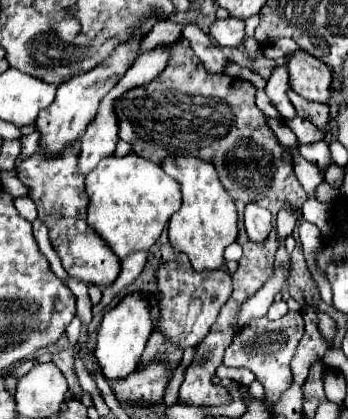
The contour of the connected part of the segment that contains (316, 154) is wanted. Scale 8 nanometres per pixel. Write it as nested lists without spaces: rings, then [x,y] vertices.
[[[325,141],[302,145],[298,149],[307,161],[315,164],[319,169],[327,167],[330,151]]]

